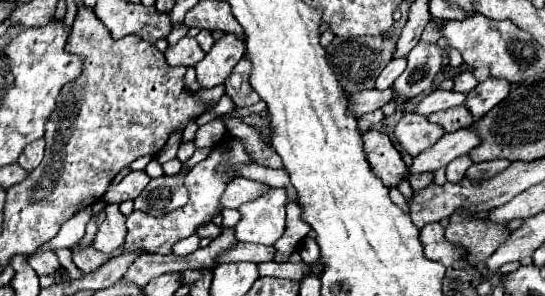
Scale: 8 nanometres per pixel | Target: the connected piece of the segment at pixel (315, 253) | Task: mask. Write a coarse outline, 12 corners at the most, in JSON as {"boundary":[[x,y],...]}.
{"boundary":[[304,238],[299,251],[303,262],[315,264],[320,257],[315,239]]}

